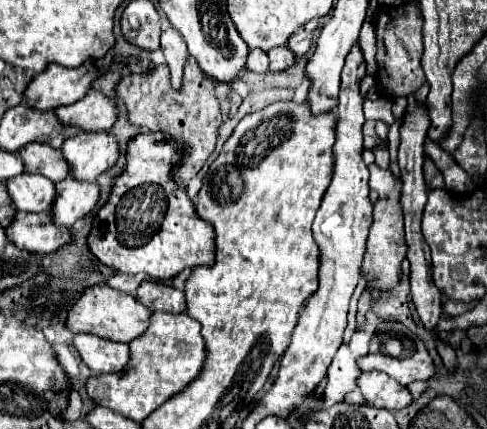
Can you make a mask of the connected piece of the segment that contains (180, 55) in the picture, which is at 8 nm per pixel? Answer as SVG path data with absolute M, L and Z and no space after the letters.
M172 26L162 30L162 46L160 46L162 54L166 56L166 64L170 66L170 74L172 74L172 86L178 90L180 82L182 82L182 68L188 56L186 50L186 42L182 38L182 34L178 34L178 30L174 30Z

